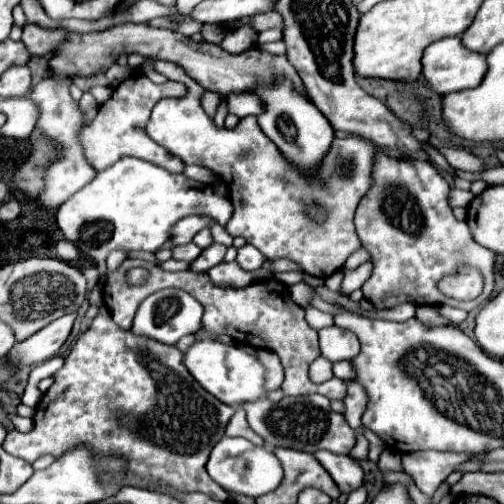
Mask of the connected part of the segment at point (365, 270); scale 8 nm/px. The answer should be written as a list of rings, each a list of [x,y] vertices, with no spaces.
[[[368,261],[362,263],[360,267],[356,267],[354,271],[344,271],[344,279],[340,285],[342,295],[350,295],[354,289],[360,289],[362,283],[370,277],[370,273],[372,273],[372,265]]]

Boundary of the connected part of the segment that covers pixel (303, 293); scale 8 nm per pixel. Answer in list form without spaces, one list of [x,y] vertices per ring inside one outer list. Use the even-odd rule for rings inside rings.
[[[301,282],[288,288],[292,300],[301,307],[310,305],[311,298],[315,291],[314,288],[308,284]]]

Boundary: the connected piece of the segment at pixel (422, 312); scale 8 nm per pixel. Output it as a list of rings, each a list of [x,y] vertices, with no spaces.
[[[418,305],[416,307],[416,317],[426,325],[430,325],[430,323],[432,325],[448,325],[448,321],[444,317],[440,317],[432,305]]]

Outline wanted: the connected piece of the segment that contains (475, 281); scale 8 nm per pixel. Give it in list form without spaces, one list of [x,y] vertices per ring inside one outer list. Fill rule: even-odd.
[[[463,267],[460,268],[458,275],[444,277],[438,287],[448,297],[454,297],[454,299],[474,299],[482,292],[483,278],[478,270]]]

